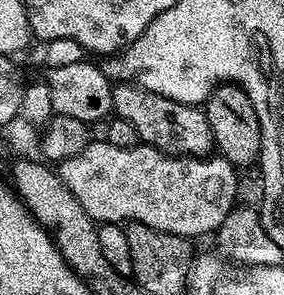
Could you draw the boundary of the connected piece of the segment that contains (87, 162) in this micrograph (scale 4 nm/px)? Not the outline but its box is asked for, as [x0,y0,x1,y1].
[58,141,237,237]

